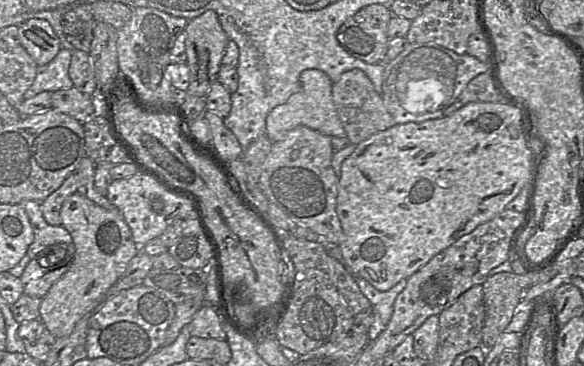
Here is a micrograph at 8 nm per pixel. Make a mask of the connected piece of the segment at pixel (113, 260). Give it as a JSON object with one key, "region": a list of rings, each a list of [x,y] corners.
{"region":[[[75,192],[63,202],[60,219],[71,235],[75,254],[67,272],[50,287],[39,307],[39,319],[56,339],[69,336],[84,316],[91,315],[104,303],[107,290],[138,253],[131,231],[117,208],[105,209]]]}

